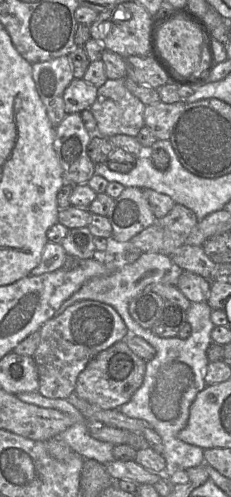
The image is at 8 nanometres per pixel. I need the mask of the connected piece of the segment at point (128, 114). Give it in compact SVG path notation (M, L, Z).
M107 79L89 110L97 122L98 134L106 138L119 134L136 137L145 126L145 106L126 88L124 79Z

